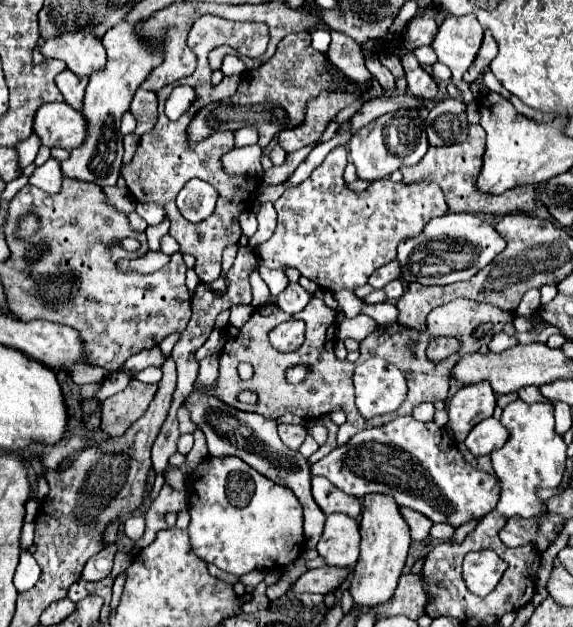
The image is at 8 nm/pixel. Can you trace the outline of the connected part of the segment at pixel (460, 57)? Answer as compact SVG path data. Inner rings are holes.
M447 16L439 26L433 48L443 62L453 72L453 83L459 89L466 106L474 101L470 85L463 81L463 74L475 60L483 40L483 26L475 16Z

